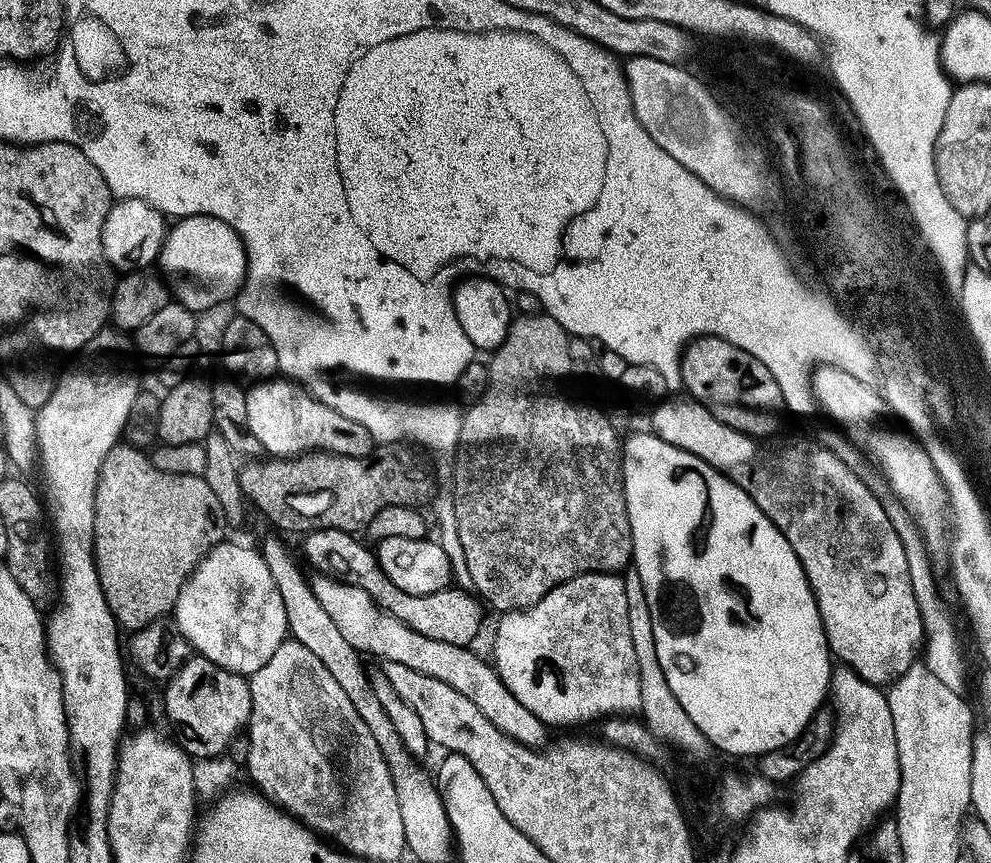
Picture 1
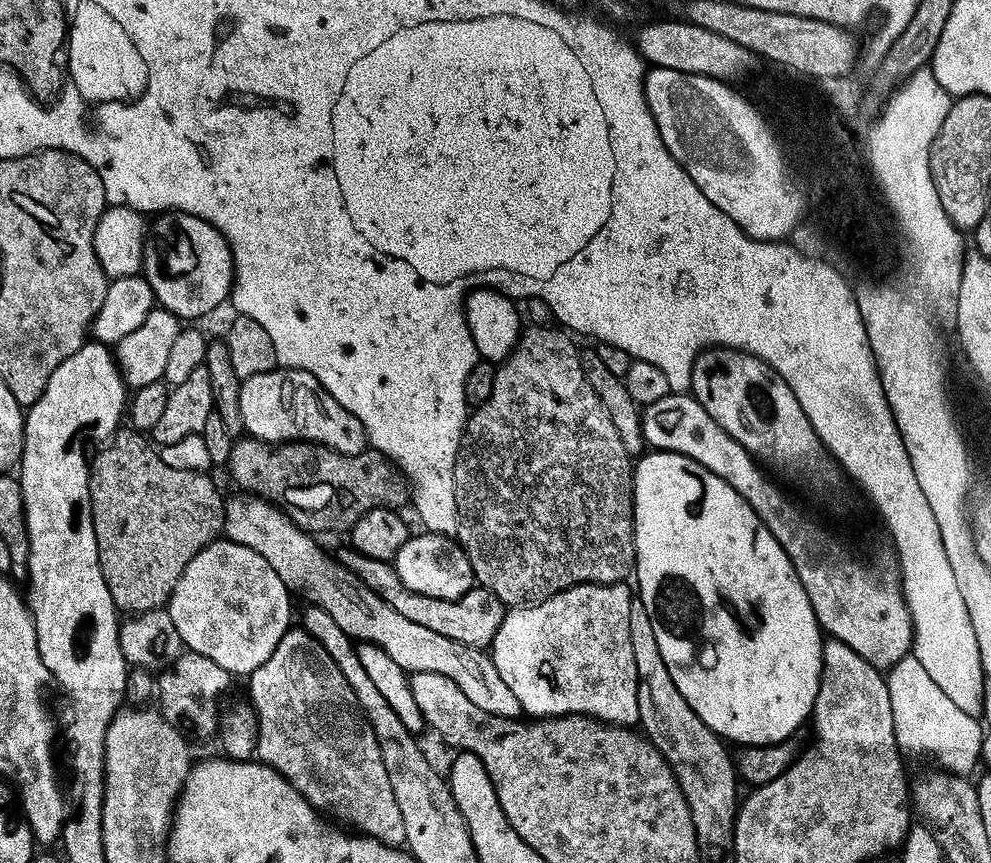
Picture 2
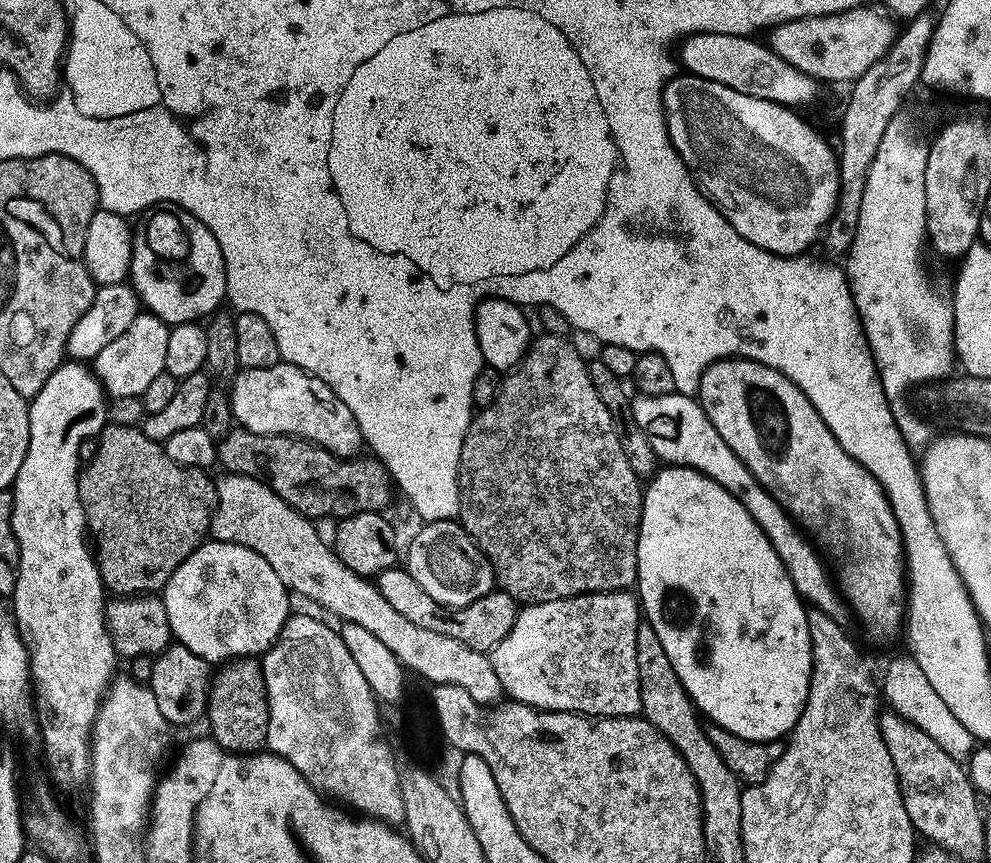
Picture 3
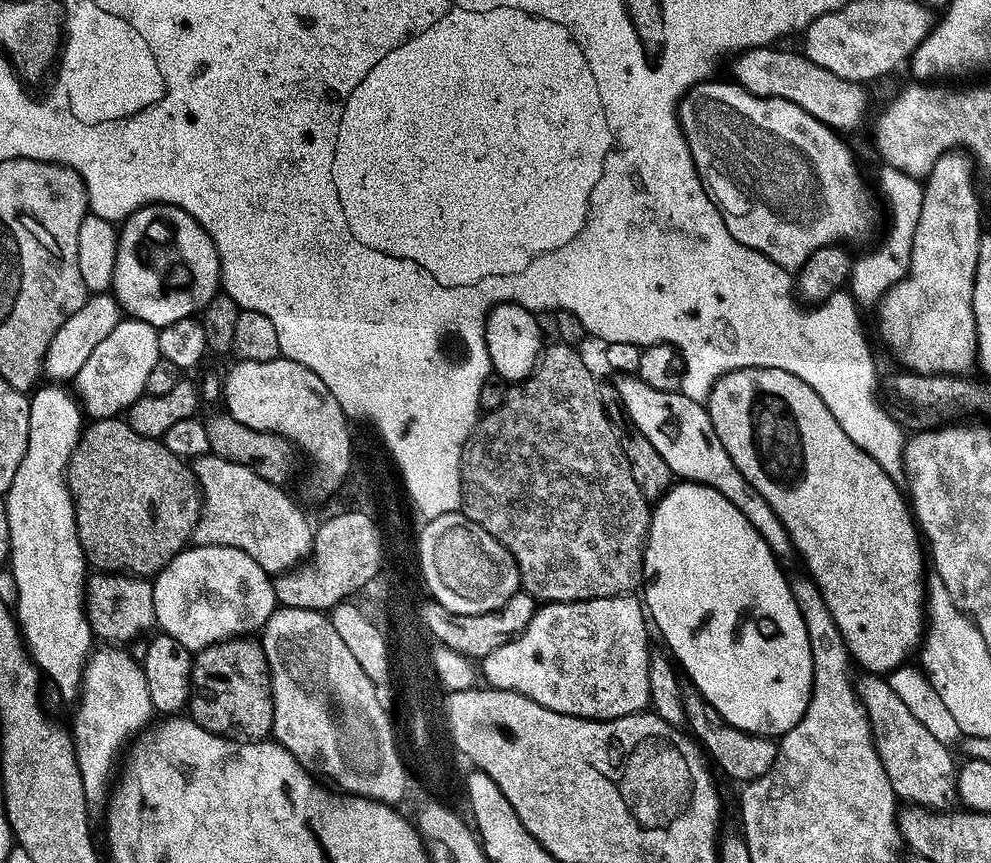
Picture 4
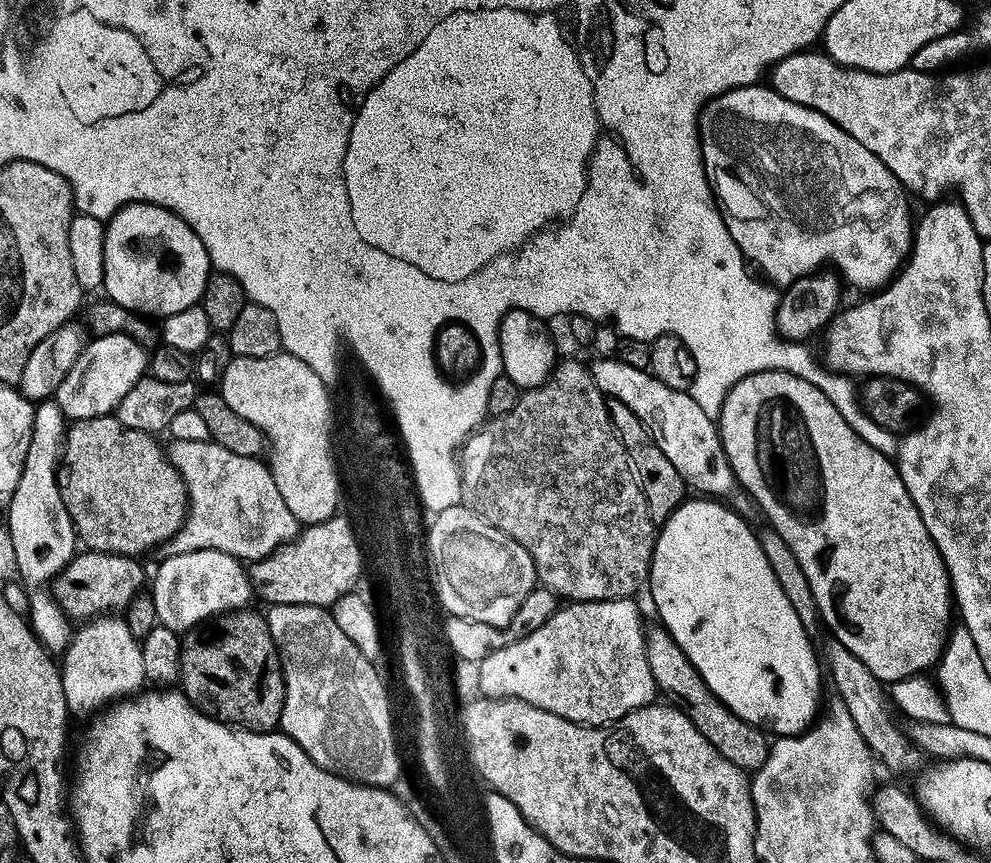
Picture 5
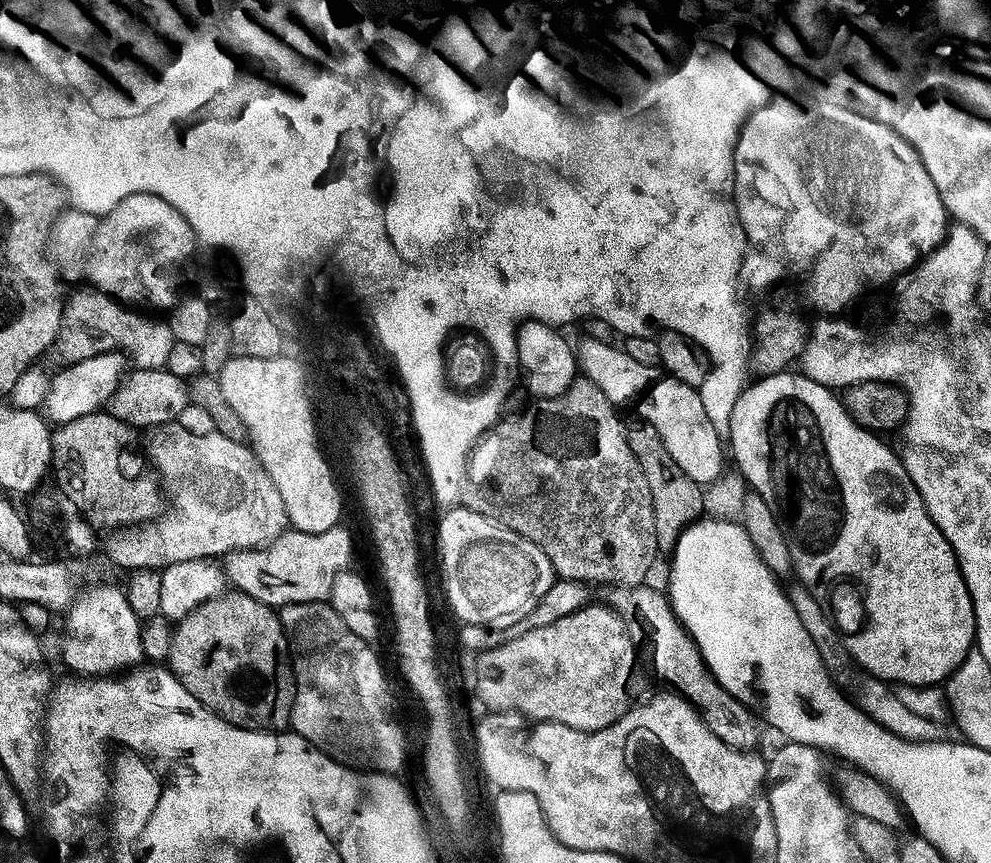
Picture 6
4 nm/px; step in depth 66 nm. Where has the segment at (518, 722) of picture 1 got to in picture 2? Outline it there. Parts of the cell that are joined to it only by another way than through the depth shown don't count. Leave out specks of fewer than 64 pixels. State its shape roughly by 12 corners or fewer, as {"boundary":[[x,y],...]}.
{"boundary":[[228,496],[223,535],[405,672],[522,709],[485,649],[410,622],[276,505]]}

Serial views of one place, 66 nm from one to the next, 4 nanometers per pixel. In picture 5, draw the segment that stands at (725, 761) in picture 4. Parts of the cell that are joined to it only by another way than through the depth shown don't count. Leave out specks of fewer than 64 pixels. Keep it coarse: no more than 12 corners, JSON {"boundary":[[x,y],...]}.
{"boundary":[[662,626],[644,649],[657,689],[734,766],[755,773],[769,737],[702,682]]}

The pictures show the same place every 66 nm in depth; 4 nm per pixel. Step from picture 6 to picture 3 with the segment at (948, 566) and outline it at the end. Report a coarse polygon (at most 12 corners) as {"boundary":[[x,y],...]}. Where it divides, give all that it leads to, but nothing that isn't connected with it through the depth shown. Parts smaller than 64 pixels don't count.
{"boundary":[[715,360],[722,442],[840,568],[880,640],[906,624],[898,518],[810,398]]}

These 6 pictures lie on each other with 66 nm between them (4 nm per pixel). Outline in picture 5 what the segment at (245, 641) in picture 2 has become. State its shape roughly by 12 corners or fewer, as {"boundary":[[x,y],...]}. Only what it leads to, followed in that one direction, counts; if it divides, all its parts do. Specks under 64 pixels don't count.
{"boundary":[[224,551],[167,555],[157,621],[184,634],[245,609],[254,589]]}

